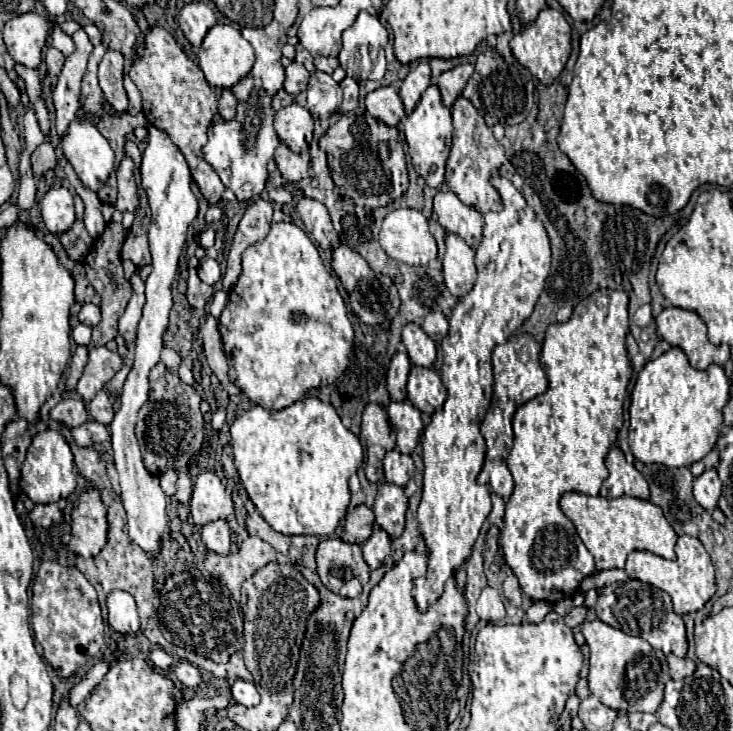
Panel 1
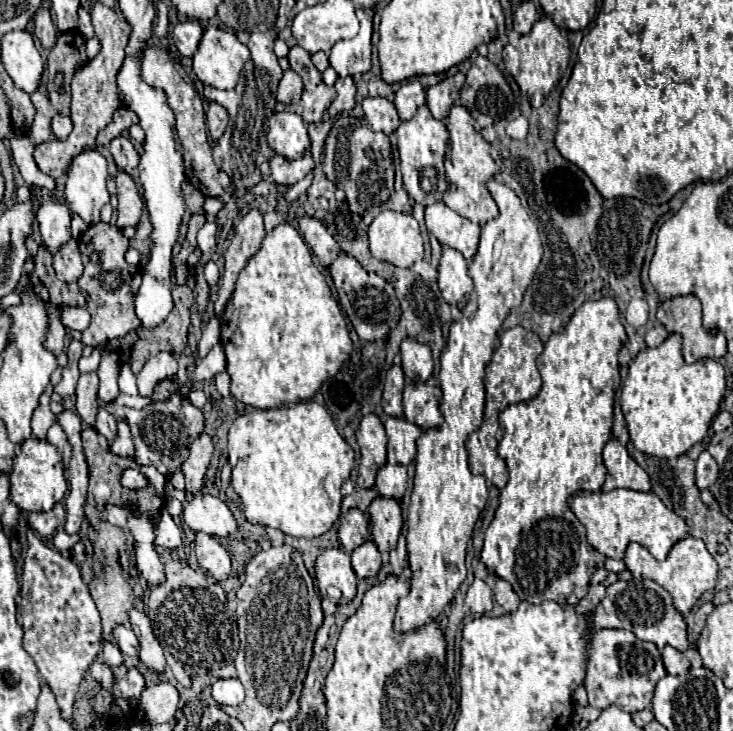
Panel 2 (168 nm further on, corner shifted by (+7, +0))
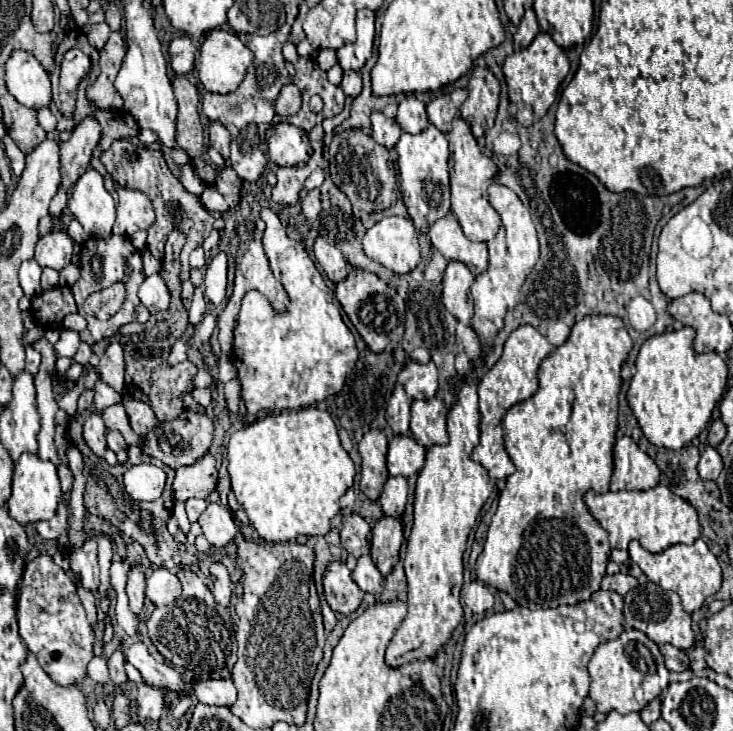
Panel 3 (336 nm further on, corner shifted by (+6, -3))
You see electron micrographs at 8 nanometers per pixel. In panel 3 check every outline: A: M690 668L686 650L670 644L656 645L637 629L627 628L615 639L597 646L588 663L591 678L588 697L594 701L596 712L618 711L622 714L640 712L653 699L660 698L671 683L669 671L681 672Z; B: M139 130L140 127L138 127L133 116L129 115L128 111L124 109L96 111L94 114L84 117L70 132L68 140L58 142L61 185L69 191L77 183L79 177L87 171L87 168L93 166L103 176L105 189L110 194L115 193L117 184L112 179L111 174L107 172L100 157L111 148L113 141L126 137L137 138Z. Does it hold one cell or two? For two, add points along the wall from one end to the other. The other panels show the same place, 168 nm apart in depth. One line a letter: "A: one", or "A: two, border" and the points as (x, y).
A: two, border (659, 646), (659, 652), (662, 655), (664, 665), (669, 670)
B: two, border (94, 114), (100, 124), (101, 133), (92, 150), (88, 162), (90, 165)

